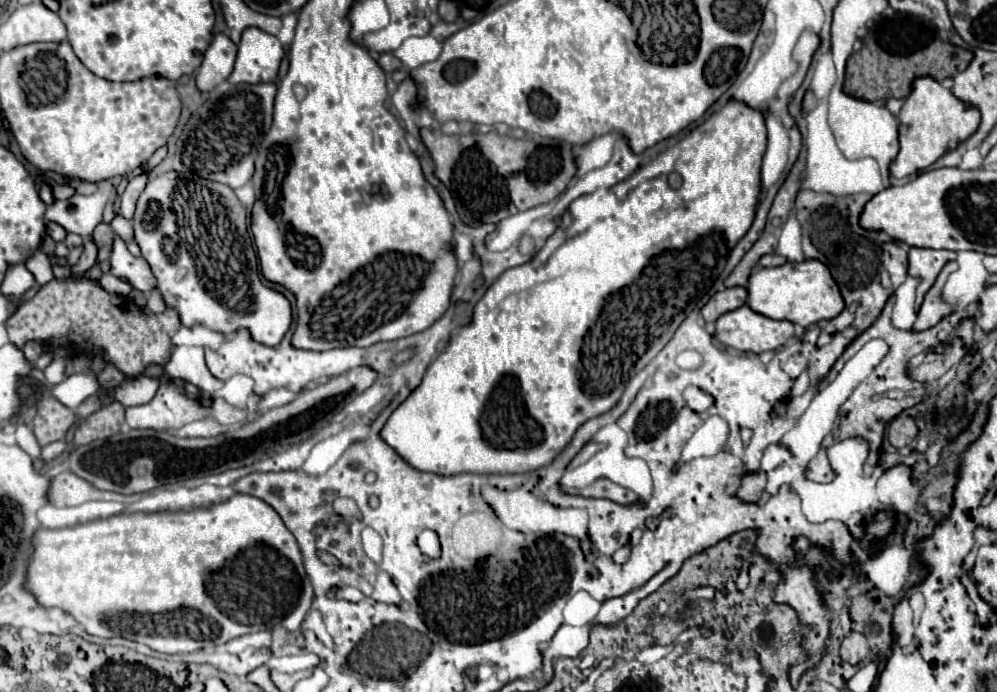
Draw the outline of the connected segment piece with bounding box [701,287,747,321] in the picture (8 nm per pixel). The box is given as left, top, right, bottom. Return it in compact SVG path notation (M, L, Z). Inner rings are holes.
M731 287L721 293L715 293L707 301L707 305L701 309L701 315L705 317L705 321L715 321L719 315L741 307L745 301L747 301L747 289L745 287Z

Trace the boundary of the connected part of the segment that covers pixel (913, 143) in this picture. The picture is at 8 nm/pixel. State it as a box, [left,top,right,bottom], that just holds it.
[886,75,981,179]

